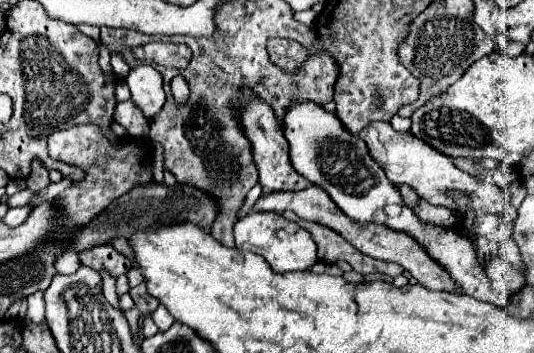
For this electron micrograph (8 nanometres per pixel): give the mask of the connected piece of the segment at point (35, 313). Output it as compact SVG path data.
M33 292L31 296L27 296L27 302L29 302L27 320L43 322L45 320L45 300L43 300L43 292Z

